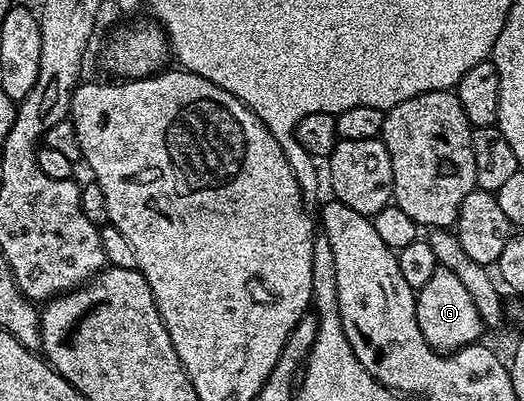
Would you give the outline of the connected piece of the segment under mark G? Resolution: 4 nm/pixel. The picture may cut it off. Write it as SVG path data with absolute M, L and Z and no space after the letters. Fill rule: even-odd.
M438 267L435 275L431 275L431 280L416 290L415 296L419 331L423 331L423 339L427 339L430 347L438 353L455 353L458 349L478 344L482 340L483 326L479 311L475 311L475 303L455 271Z

